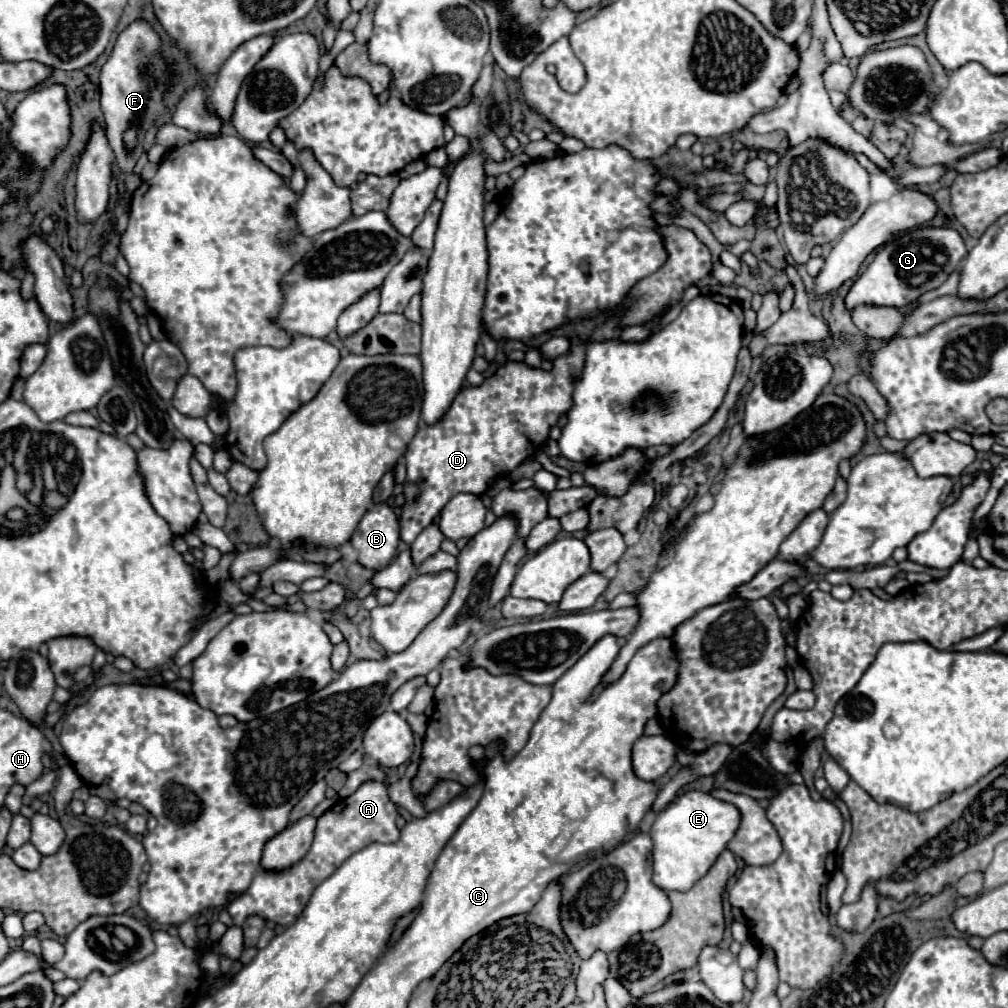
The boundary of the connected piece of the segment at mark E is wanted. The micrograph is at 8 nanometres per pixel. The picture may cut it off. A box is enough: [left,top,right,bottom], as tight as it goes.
[649,791,739,893]

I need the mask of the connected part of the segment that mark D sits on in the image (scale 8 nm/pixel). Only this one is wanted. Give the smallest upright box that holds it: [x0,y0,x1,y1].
[399,339,583,545]

